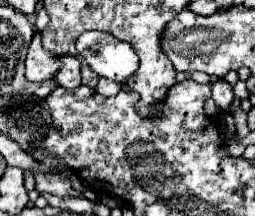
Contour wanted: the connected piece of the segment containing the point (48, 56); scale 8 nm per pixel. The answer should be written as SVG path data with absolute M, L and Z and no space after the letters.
M37 32L35 38L31 40L27 60L25 60L25 76L31 82L43 82L53 78L59 72L59 58L51 52L47 52L41 44L41 34Z

